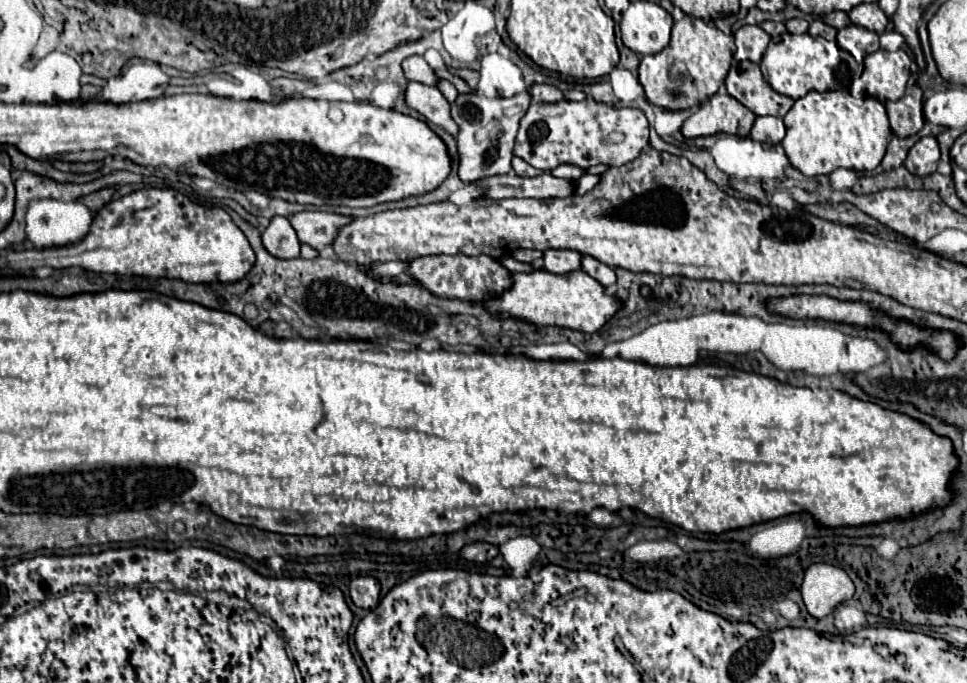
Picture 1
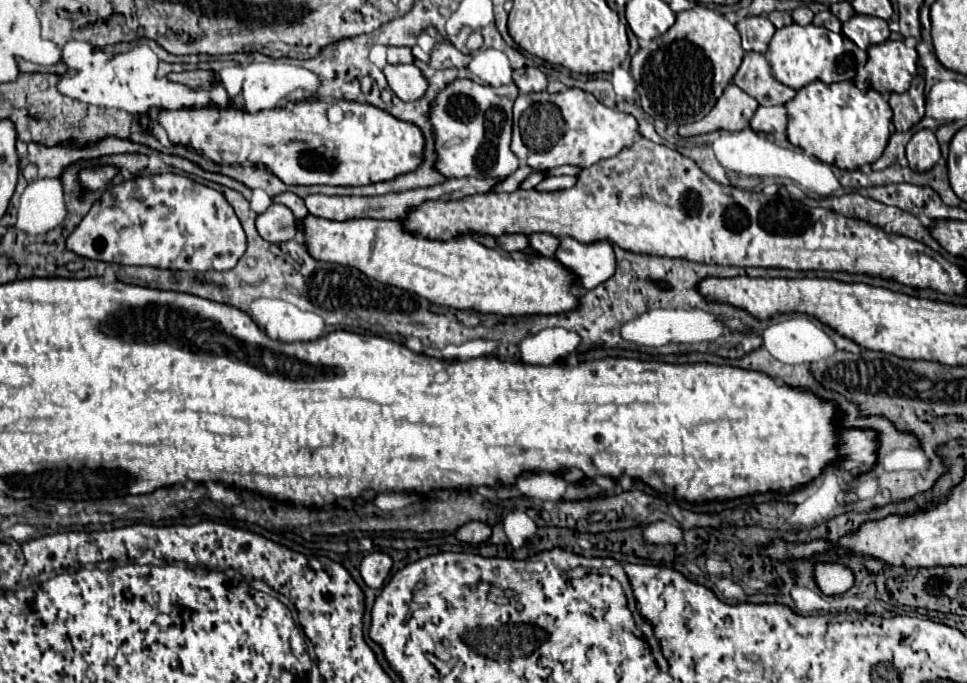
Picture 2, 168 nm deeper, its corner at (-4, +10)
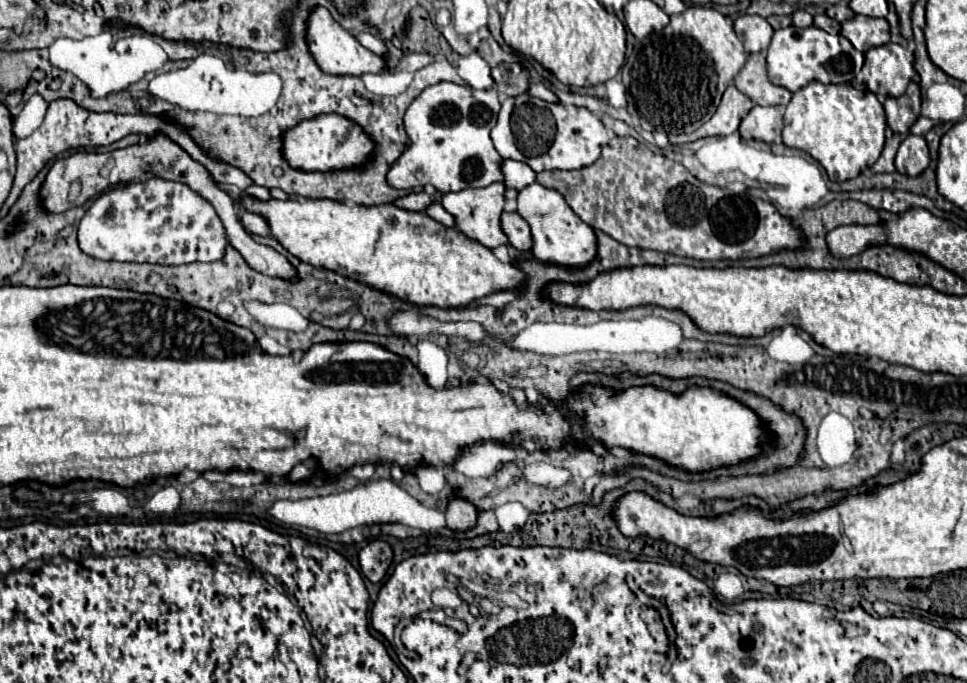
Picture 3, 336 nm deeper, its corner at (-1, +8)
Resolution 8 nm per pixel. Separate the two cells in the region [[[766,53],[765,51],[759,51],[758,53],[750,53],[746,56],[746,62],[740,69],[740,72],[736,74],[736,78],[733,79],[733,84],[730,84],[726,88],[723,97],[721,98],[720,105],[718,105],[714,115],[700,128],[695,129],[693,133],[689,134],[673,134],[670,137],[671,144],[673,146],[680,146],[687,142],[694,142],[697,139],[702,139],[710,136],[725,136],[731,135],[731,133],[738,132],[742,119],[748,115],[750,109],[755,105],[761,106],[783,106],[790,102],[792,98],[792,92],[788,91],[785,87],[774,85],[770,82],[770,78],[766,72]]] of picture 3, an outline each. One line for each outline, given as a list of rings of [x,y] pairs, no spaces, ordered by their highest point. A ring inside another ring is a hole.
[[[759,51],[747,54],[746,62],[733,79],[733,85],[755,105],[785,107],[793,94],[785,87],[770,82],[766,72],[766,53]]]
[[[730,84],[726,88],[720,105],[714,115],[700,128],[689,134],[673,134],[670,137],[673,146],[680,146],[687,142],[694,142],[710,136],[725,136],[738,132],[742,119],[748,115],[754,107],[751,99],[744,95],[735,85]]]

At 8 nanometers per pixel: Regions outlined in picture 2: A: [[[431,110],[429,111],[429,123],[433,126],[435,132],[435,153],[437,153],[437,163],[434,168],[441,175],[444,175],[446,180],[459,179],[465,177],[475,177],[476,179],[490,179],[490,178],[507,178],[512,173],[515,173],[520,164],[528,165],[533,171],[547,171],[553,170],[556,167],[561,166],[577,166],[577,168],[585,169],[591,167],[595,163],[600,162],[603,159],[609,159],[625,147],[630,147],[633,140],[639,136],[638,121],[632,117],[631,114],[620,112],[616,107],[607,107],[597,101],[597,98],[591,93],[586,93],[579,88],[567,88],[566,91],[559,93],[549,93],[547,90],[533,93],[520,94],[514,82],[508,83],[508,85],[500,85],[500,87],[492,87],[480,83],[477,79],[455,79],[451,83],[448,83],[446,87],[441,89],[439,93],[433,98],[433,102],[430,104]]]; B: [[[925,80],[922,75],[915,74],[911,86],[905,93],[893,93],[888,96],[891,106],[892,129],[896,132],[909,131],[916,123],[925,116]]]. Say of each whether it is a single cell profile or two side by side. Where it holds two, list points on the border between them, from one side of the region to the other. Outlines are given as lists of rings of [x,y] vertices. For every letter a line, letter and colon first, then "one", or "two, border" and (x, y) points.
A: two, border (519, 93), (515, 97), (511, 108), (512, 125), (509, 147), (520, 163)
B: one

